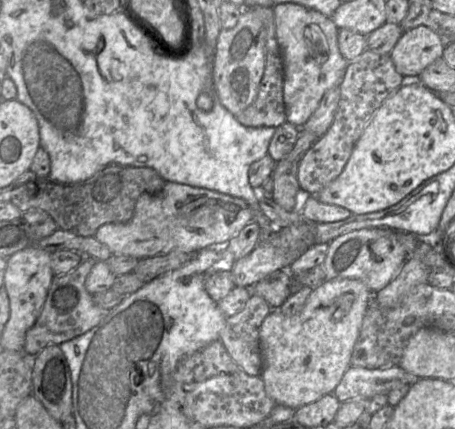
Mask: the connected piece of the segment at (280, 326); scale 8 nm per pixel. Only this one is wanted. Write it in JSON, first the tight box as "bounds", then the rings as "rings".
{"bounds":[260,280,373,408],"rings":[[[325,280],[312,290],[302,311],[285,316],[278,309],[266,316],[260,329],[263,358],[261,378],[276,405],[298,408],[332,394],[346,370],[373,293],[360,280]]]}

